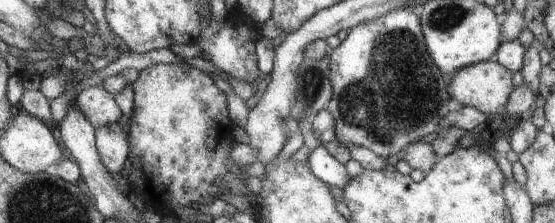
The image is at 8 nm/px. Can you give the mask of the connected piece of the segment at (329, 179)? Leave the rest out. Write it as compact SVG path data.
M324 145L312 150L307 164L311 167L311 172L329 186L345 188L350 180L347 168L332 156Z

